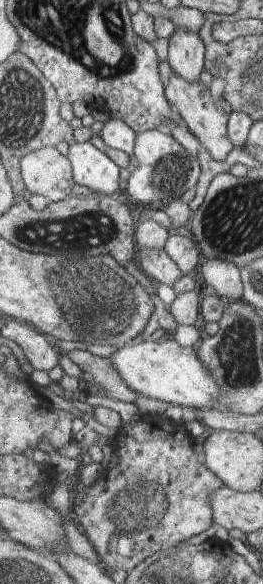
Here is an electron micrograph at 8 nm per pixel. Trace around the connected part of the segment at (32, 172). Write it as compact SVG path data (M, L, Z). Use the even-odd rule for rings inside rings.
M55 145L24 155L21 172L27 190L42 195L49 203L59 202L72 195L76 185L69 156L64 156Z

